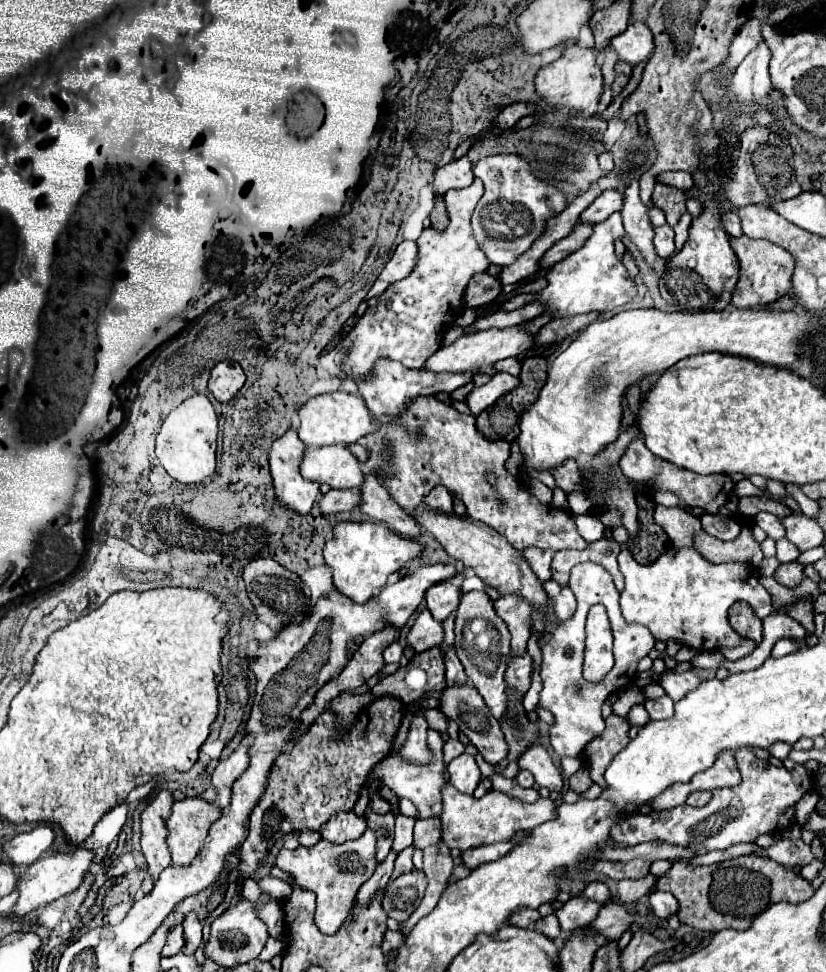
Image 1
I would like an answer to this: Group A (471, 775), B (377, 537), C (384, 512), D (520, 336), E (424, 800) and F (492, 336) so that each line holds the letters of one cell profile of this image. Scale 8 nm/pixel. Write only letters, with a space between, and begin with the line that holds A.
A
B
C
D F
E

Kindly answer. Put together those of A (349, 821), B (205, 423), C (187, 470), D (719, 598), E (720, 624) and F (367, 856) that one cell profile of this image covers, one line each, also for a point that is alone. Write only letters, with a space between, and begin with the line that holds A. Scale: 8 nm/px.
A
B C
D E
F

